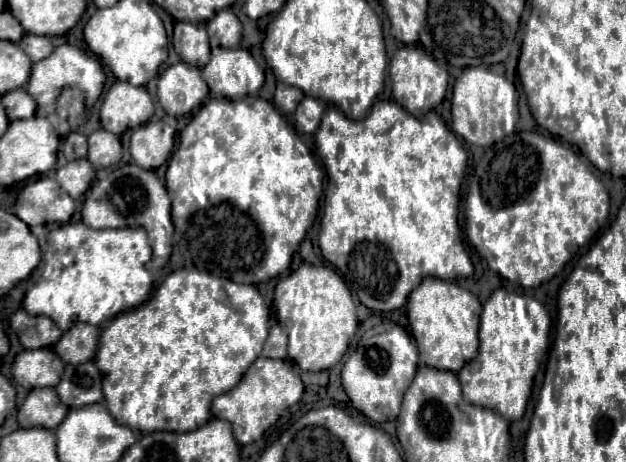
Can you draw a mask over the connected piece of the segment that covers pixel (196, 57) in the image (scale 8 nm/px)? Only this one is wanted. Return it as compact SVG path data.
M177 21L174 25L172 42L180 61L188 65L196 65L202 69L210 57L208 33L204 23L189 23Z

